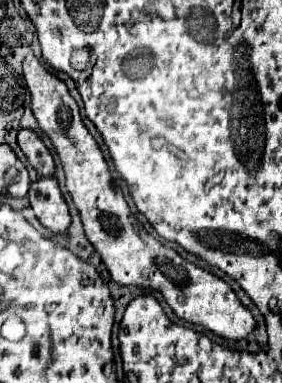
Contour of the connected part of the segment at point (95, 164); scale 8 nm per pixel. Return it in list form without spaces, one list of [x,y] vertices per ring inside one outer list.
[[[31,56],[23,62],[23,76],[27,90],[31,92],[31,110],[39,128],[49,136],[55,146],[55,152],[61,158],[67,190],[73,198],[73,204],[79,210],[87,240],[93,244],[101,256],[111,282],[119,286],[141,286],[151,288],[163,294],[171,310],[197,326],[219,334],[223,340],[245,340],[257,328],[257,322],[247,306],[235,296],[231,286],[211,272],[187,262],[173,248],[161,244],[139,224],[139,220],[129,210],[121,190],[115,188],[105,158],[81,122],[79,108],[71,98],[67,86],[55,78],[43,64]]]

